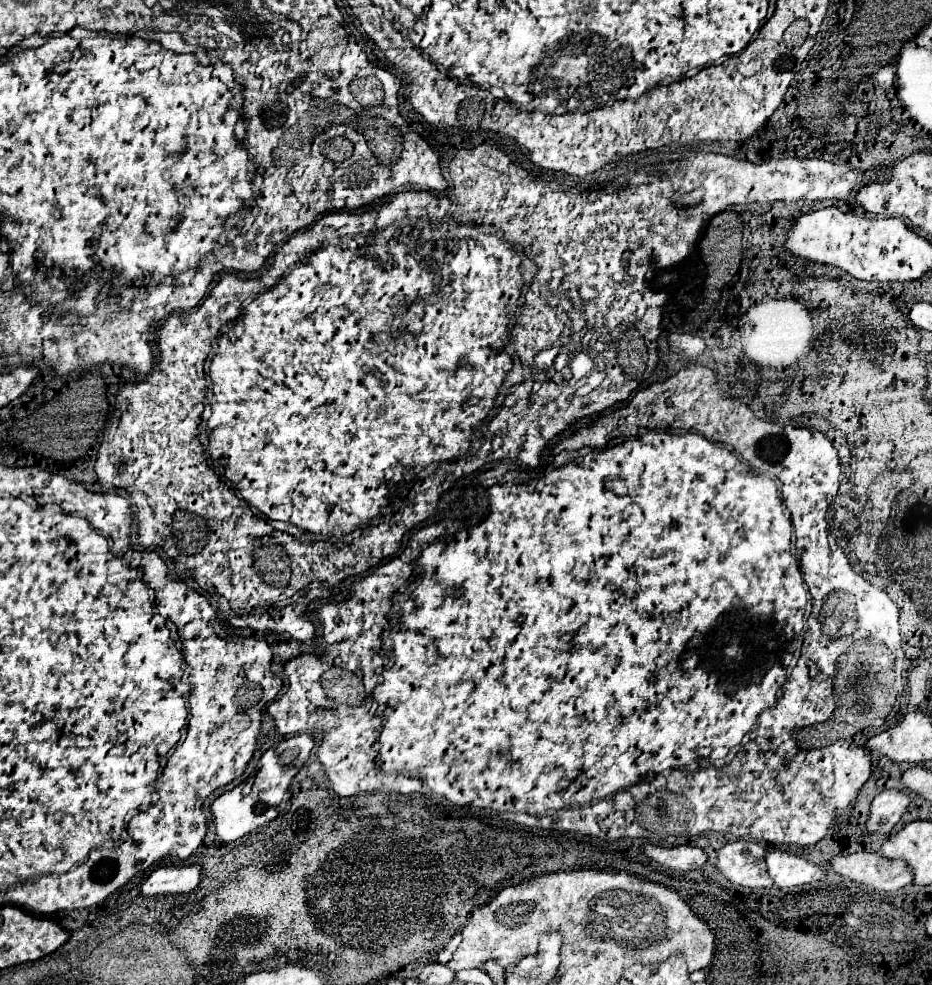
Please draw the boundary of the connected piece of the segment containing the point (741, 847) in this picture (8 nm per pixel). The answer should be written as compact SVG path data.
M737 840L725 844L719 850L717 868L733 884L747 886L747 888L771 888L773 880L767 872L767 864L763 864L765 854L767 848L763 844Z

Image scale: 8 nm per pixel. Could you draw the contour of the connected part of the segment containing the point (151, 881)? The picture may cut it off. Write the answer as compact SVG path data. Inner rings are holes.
M201 864L161 866L147 878L147 882L141 886L141 892L145 896L191 892L201 882L201 874L203 874Z

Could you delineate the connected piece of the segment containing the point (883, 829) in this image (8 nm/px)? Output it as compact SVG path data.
M883 790L875 796L871 814L867 820L867 830L877 834L889 834L893 826L901 820L909 804L913 802L913 796L903 790Z

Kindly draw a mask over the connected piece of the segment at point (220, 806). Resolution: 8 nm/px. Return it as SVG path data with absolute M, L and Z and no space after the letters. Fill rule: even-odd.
M301 734L301 736L295 736L295 738L289 738L273 748L269 748L261 760L259 760L259 772L255 776L255 782L251 786L251 792L239 792L239 786L221 794L213 804L211 804L211 812L213 812L213 820L215 820L215 830L217 830L217 836L219 840L223 842L233 842L245 834L249 834L251 830L275 820L279 816L279 804L283 800L283 794L289 790L289 786L285 786L285 776L291 776L291 780L295 778L295 774L299 772L299 768L307 762L309 758L309 752L311 748L307 748L311 742L311 748L313 748L313 738L309 734ZM293 746L299 746L299 754L293 762L289 764L283 764L281 760L281 754ZM273 768L273 776L269 776L269 770ZM277 768L277 770L275 770Z

